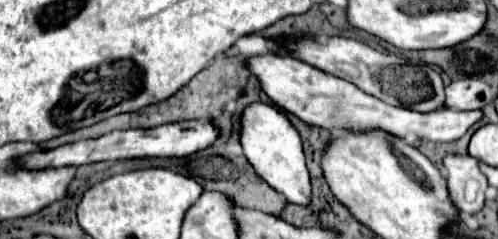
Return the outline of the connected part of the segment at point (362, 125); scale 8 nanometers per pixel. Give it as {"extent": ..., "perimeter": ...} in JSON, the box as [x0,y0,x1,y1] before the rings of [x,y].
{"extent":[246,53,482,141],"perimeter":[[[264,53],[260,57],[250,57],[246,67],[252,75],[258,77],[262,91],[284,111],[300,117],[308,125],[316,125],[322,129],[346,129],[346,131],[370,131],[382,129],[396,137],[406,137],[414,133],[426,141],[456,141],[460,139],[474,123],[482,119],[482,111],[448,111],[436,109],[430,113],[418,113],[404,107],[392,107],[378,97],[372,97],[356,85],[322,73],[320,69],[310,67],[290,55]]]}

